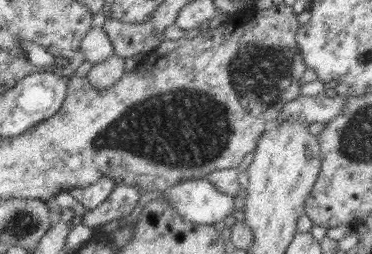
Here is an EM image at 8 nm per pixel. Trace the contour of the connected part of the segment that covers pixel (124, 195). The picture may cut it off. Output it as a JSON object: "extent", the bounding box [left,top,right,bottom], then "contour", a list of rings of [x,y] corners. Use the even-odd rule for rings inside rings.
{"extent":[81,183,141,229],"contour":[[[133,183],[133,185],[119,184],[113,188],[113,192],[109,194],[109,198],[105,202],[97,205],[93,210],[85,212],[81,223],[95,229],[111,220],[129,216],[137,206],[141,195],[137,183]]]}

